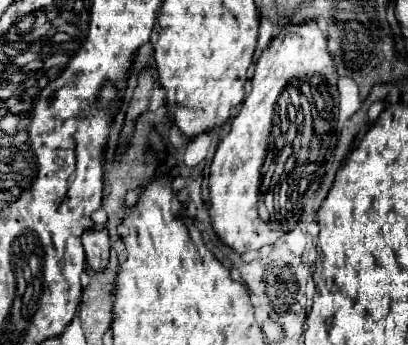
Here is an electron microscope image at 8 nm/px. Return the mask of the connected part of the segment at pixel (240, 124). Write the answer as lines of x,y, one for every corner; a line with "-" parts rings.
306,20
302,24
292,24
288,22
282,26
280,34
270,40
268,48
262,52
262,56
256,62
256,70
252,76
252,92
244,98
240,104
240,110
236,118
230,124
230,132
220,140
216,156
210,164
210,216
212,216
212,226
218,232
218,236
234,248
238,254
244,254
246,250
260,250
266,244
274,244
282,232
290,226
288,222
272,222
272,220
262,220
258,214
258,200
262,173
260,171
266,159
271,143
272,124
274,124
274,108
276,100
286,86
290,78
302,78
302,76
330,76
334,74
334,58
330,58
328,52
328,42
324,32
318,28
316,20

